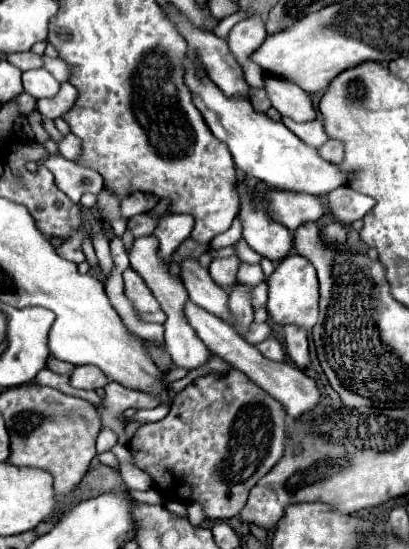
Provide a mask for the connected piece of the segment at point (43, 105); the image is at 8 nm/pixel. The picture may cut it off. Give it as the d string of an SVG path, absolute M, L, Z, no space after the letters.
M62 82L60 92L52 100L38 100L38 112L46 118L58 118L64 112L68 112L74 106L74 100L78 96L78 90L70 82Z

